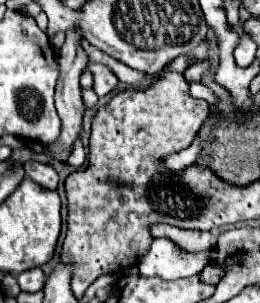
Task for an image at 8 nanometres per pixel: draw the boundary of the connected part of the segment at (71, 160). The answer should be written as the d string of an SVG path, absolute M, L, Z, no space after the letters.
M78 137L78 141L74 143L72 151L68 153L68 165L72 165L72 167L80 167L80 165L84 163L84 159L86 159L86 153L84 153L84 145L82 145L82 139Z

